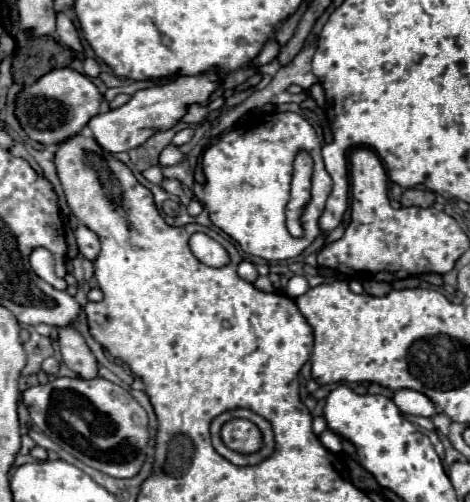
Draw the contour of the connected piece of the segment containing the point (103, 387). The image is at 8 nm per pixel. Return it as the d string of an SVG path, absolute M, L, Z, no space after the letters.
M55 378L21 392L35 426L65 452L113 478L133 478L147 460L149 418L129 390L105 378Z

